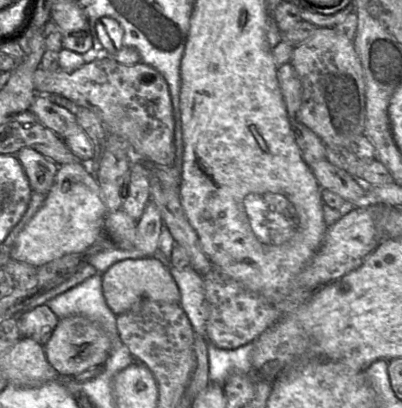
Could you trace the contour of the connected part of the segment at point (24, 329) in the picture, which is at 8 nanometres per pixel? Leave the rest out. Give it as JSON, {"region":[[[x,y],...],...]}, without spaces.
{"region":[[[45,303],[23,312],[18,319],[18,329],[22,337],[31,338],[44,346],[58,322],[59,318]]]}

